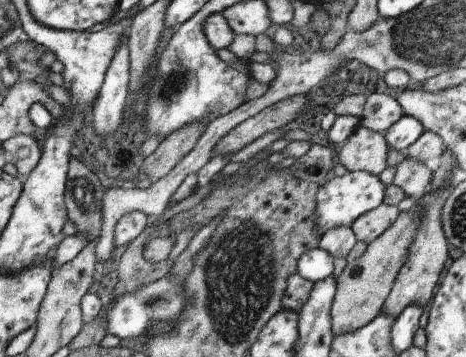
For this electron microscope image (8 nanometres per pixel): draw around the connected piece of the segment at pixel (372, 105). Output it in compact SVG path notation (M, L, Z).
M366 93L359 125L371 132L384 134L403 116L398 100L388 94Z

